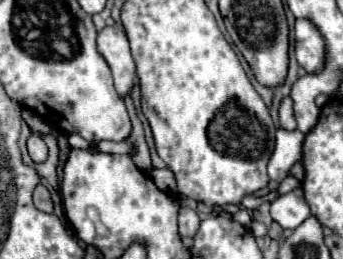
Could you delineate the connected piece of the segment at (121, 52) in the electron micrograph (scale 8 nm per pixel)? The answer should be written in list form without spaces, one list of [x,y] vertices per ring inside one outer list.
[[[105,27],[97,37],[97,49],[105,57],[105,61],[111,67],[115,89],[121,99],[131,95],[131,89],[135,85],[135,61],[129,51],[129,41],[125,33],[117,27]]]

